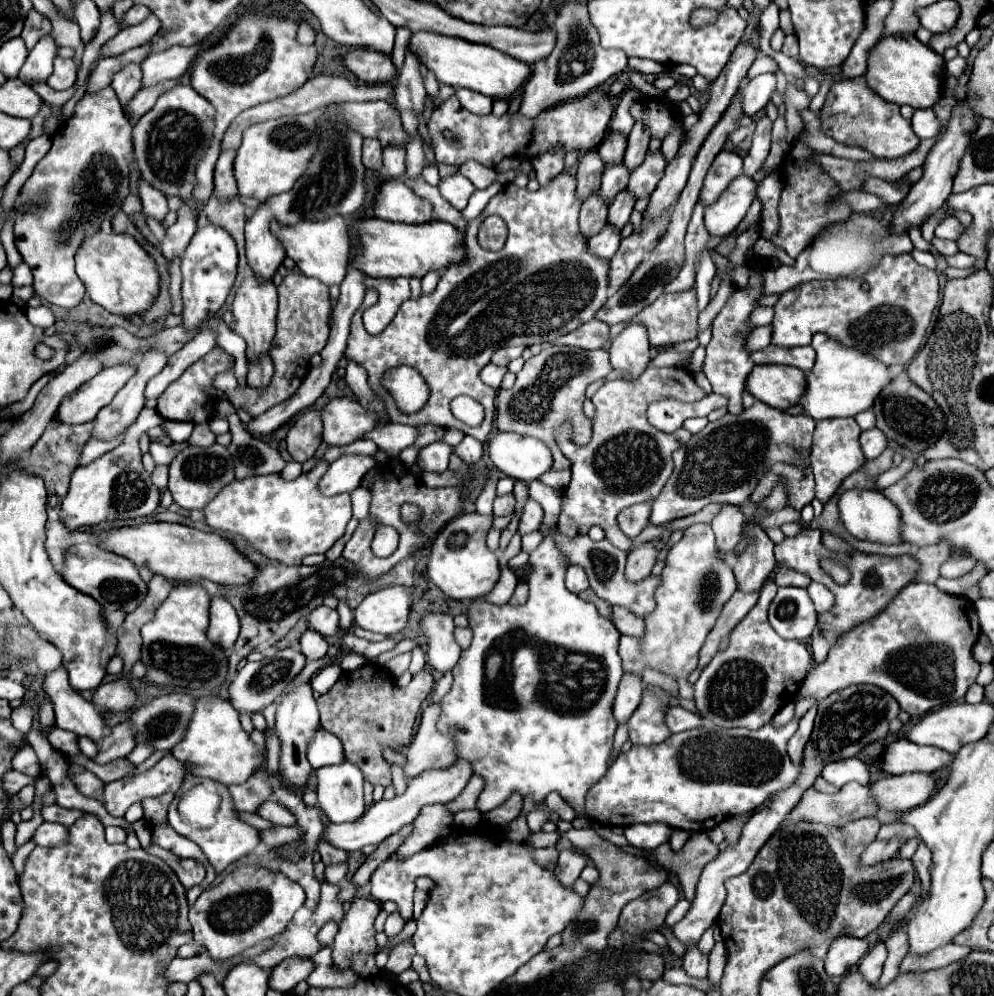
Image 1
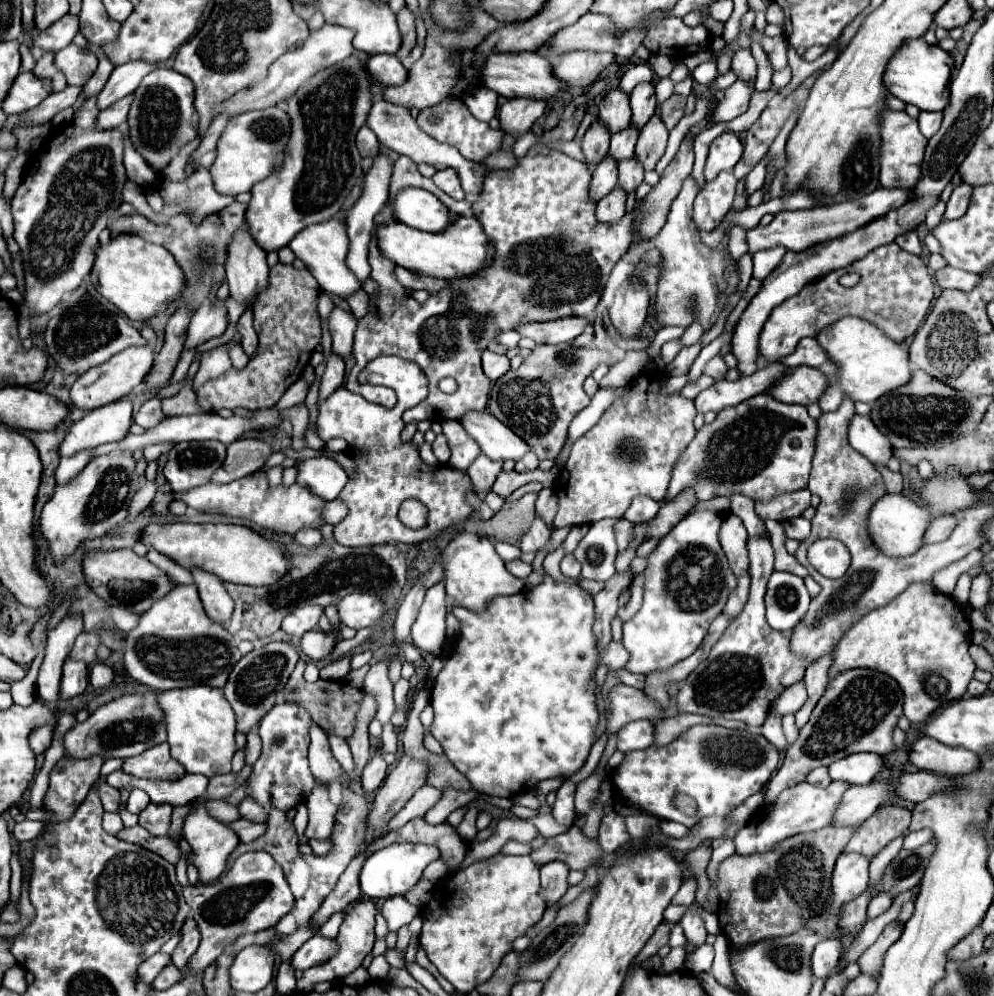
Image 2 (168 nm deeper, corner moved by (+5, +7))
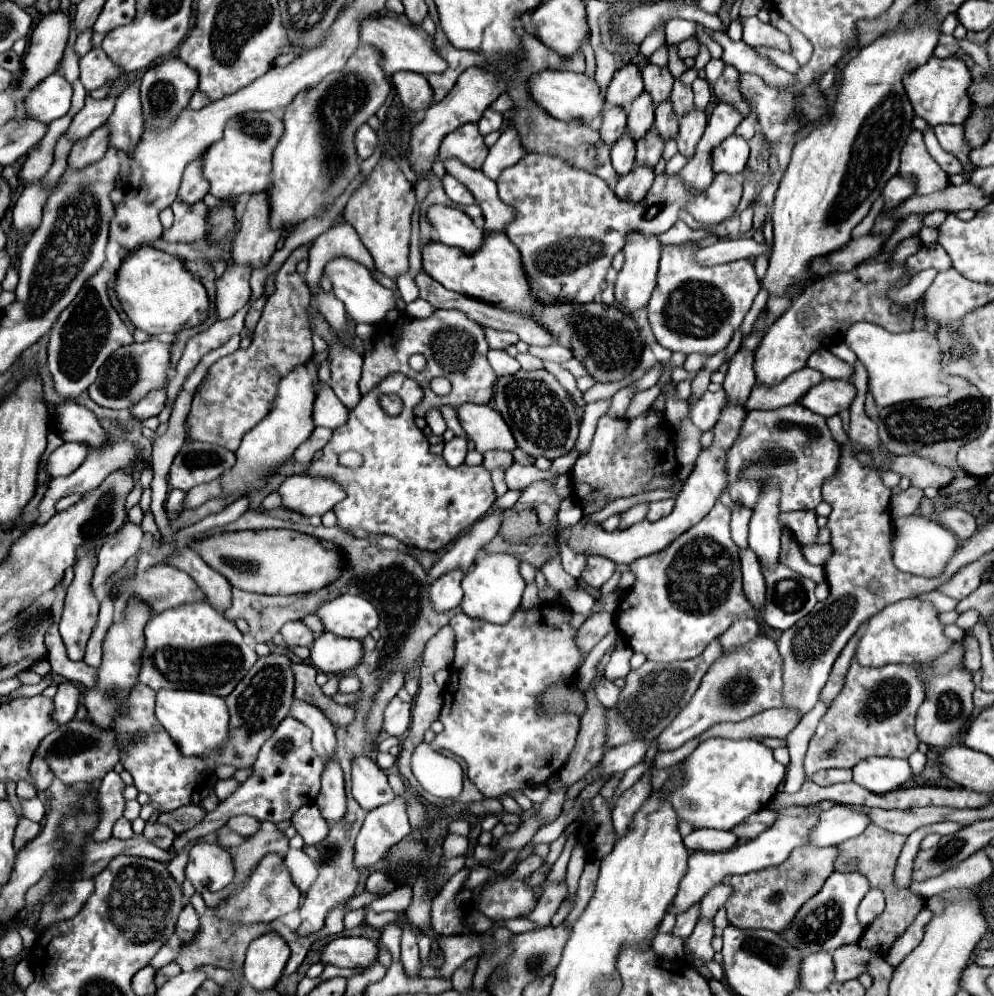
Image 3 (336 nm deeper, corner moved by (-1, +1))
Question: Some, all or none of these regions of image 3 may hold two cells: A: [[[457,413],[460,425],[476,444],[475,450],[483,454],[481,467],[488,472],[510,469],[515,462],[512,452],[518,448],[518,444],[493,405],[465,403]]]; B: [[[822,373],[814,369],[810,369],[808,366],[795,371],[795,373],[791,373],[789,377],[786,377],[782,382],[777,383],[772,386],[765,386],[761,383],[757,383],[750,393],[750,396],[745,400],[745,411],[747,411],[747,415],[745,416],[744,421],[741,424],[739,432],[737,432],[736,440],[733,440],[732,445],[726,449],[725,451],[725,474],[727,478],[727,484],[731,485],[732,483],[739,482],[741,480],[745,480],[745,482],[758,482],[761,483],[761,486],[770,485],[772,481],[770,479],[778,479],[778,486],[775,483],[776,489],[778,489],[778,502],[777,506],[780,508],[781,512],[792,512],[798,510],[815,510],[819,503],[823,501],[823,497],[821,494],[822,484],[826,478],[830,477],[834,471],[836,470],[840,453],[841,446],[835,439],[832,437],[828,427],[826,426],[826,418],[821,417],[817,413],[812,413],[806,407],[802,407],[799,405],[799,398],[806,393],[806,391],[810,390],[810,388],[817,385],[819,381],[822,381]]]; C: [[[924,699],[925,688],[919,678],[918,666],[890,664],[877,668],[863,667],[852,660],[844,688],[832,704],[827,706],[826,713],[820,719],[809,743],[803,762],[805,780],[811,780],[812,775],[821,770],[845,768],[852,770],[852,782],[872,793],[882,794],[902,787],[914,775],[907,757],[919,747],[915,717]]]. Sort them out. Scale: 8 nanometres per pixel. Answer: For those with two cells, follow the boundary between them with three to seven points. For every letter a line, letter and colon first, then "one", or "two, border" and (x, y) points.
A: two, border (511, 452), (494, 449), (482, 453)
B: two, border (797, 402), (770, 409), (752, 409), (747, 412)
C: two, border (906, 759), (873, 754), (862, 758), (850, 768)

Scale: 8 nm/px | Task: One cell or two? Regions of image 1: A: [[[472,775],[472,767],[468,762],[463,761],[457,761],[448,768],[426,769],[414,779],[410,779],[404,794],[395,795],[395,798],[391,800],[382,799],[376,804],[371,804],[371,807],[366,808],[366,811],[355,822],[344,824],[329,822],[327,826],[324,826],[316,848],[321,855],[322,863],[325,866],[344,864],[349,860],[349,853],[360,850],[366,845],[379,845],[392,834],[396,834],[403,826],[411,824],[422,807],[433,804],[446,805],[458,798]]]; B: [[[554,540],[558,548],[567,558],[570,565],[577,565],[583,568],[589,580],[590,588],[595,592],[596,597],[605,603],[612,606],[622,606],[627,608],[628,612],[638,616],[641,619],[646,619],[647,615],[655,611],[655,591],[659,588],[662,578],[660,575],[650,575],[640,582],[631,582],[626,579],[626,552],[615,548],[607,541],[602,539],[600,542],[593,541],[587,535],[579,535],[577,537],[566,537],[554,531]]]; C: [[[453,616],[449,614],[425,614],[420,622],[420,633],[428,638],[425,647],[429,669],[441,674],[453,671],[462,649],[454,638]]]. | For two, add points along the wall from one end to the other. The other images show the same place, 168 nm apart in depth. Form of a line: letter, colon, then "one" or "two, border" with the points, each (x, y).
A: two, border (320, 841), (326, 840), (348, 853)
B: one
C: one

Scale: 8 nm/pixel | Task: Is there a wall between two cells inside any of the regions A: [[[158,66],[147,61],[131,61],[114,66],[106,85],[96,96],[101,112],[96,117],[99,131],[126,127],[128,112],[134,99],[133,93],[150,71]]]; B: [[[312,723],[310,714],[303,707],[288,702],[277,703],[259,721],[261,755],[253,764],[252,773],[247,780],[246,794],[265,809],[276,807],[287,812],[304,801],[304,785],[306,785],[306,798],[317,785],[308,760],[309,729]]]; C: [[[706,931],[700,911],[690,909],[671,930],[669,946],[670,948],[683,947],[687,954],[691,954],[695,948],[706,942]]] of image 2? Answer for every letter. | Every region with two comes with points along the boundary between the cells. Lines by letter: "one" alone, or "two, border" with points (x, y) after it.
A: two, border (132, 94), (122, 97), (101, 110)
B: one
C: two, border (679, 923), (685, 939), (694, 948)

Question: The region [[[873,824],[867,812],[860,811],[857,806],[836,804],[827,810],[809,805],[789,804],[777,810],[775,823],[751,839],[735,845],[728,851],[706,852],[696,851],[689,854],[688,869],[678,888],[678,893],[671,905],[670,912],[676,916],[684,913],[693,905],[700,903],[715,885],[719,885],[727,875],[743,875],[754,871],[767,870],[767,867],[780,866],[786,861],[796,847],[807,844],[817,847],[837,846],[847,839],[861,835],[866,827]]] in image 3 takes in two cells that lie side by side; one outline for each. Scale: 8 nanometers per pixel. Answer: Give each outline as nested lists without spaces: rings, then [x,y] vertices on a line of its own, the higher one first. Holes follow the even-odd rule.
[[[789,804],[789,806],[777,810],[775,823],[759,833],[755,839],[751,839],[735,845],[728,851],[706,852],[696,851],[689,854],[688,869],[678,888],[678,893],[671,905],[670,912],[676,916],[684,913],[693,905],[700,903],[704,896],[708,895],[715,885],[719,885],[727,875],[743,875],[754,871],[767,870],[767,867],[780,866],[786,861],[796,847],[810,844],[812,830],[818,826],[821,808],[809,805]]]
[[[836,804],[827,810],[821,810],[820,821],[812,830],[810,844],[817,847],[837,846],[847,839],[861,835],[866,827],[873,824],[867,812],[857,806]]]

